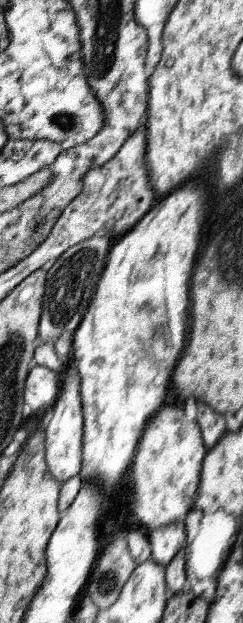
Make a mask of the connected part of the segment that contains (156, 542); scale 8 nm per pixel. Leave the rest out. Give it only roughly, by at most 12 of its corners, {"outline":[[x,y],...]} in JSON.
{"outline":[[183,519],[147,533],[164,567],[186,544]]}

